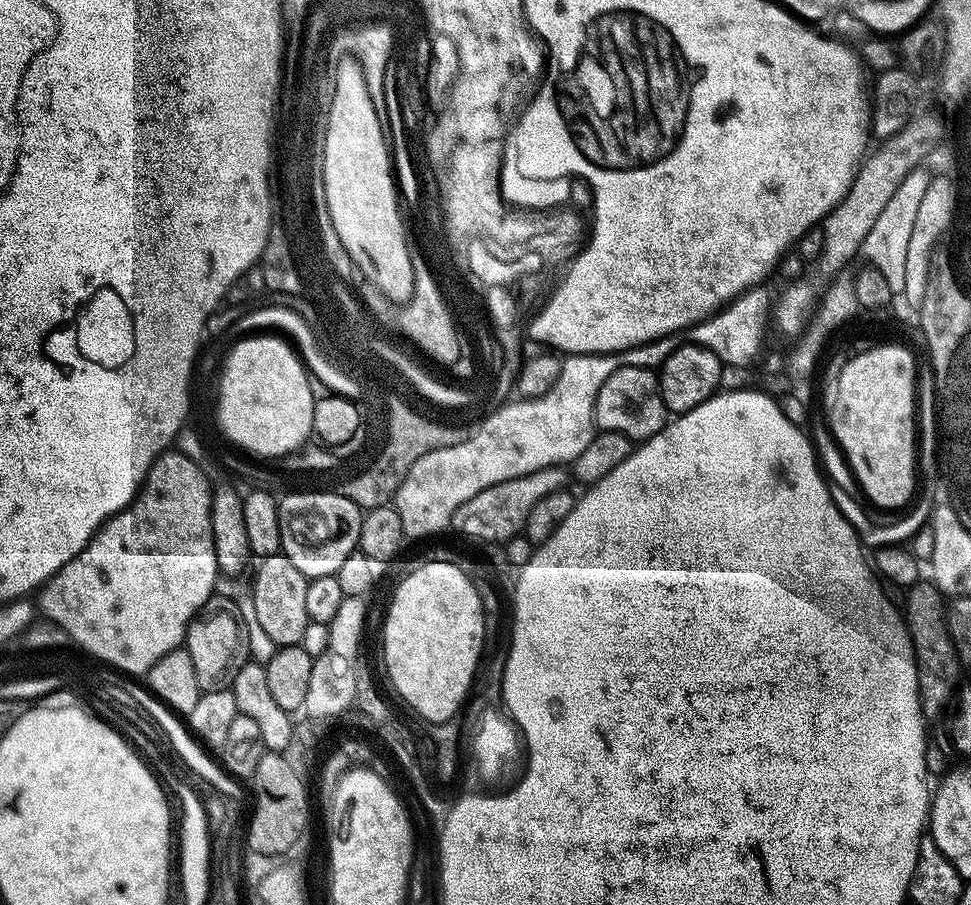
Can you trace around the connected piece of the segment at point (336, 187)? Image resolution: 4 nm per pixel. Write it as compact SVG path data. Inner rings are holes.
M343 61L325 136L324 174L328 177L332 220L336 220L338 234L344 236L348 252L360 260L360 268L375 274L388 296L405 300L408 292L412 292L412 268L408 268L407 244L400 229L404 217L399 214L397 177L392 176L394 156L380 128L382 122L375 113L360 69L353 61Z

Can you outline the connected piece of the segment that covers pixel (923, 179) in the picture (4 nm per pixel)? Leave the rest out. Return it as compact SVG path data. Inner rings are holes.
M919 166L906 174L890 202L883 207L882 214L875 219L871 232L866 234L863 242L862 256L893 286L903 286L906 282L906 249L910 243L910 233L914 231L914 218L918 215L922 198L926 195L926 186L930 186L934 177L933 173L928 173L925 168Z

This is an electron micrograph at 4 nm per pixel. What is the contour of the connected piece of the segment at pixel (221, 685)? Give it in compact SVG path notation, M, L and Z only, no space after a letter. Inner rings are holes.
M213 594L188 623L186 649L201 693L231 689L234 678L238 678L238 670L250 662L248 651L252 648L252 640L248 637L245 609L243 612L230 597L220 595Z

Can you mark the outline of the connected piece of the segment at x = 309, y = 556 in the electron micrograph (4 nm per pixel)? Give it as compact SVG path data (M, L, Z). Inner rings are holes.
M335 490L292 492L289 496L281 495L278 503L282 555L290 558L290 562L294 562L294 566L298 566L298 570L302 570L302 574L309 578L336 575L342 562L346 562L346 558L357 551L364 520L361 507Z

